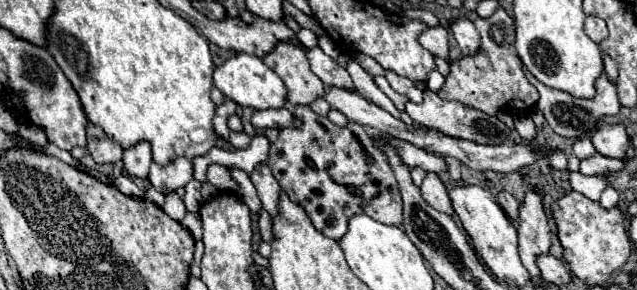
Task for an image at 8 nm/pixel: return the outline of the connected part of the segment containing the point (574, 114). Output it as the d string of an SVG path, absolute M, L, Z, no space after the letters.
M524 68L524 72L526 72L526 78L528 78L528 80L536 86L536 90L540 92L538 108L542 110L542 114L544 114L546 122L552 126L552 130L554 130L556 134L560 134L560 136L582 138L582 136L586 136L586 134L598 124L600 118L604 118L604 116L614 116L614 114L618 114L618 110L620 110L616 86L610 84L610 80L608 80L606 74L602 74L602 76L598 78L598 82L596 82L596 96L590 98L590 100L580 100L580 98L574 98L574 96L570 96L570 94L566 94L566 92L560 92L560 90L554 90L554 88L544 86L544 84L538 82L526 68Z

